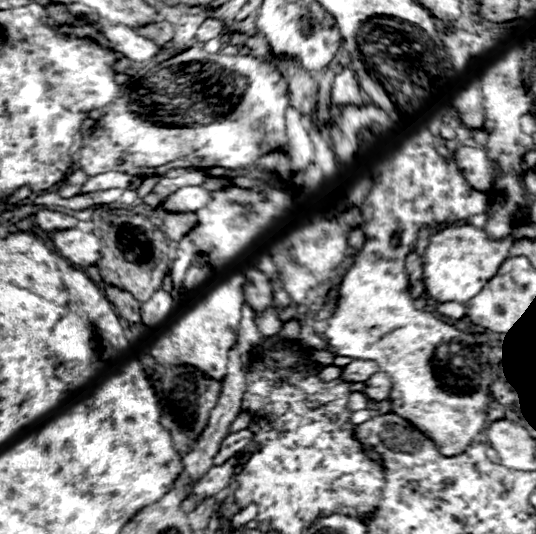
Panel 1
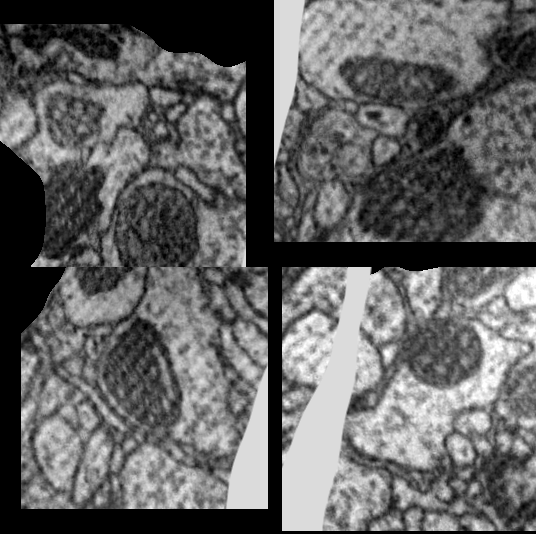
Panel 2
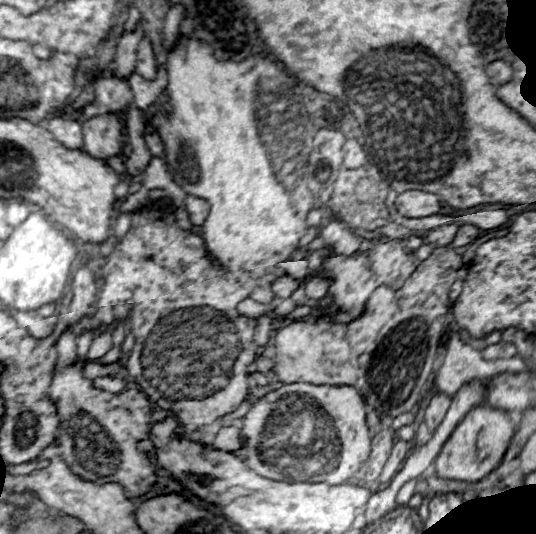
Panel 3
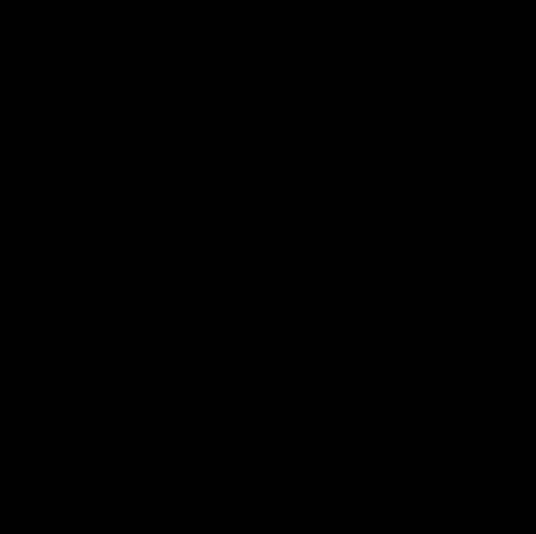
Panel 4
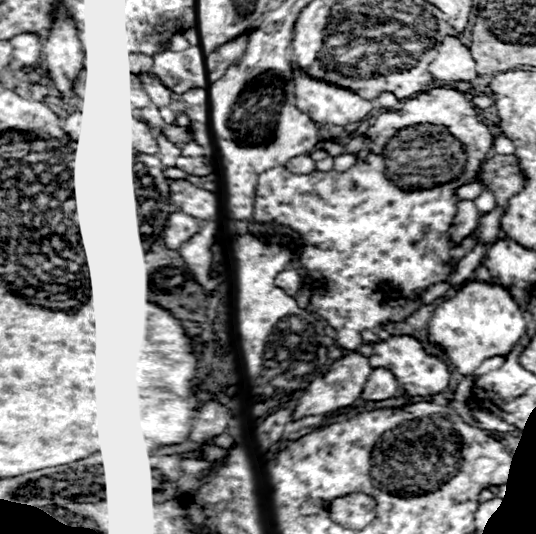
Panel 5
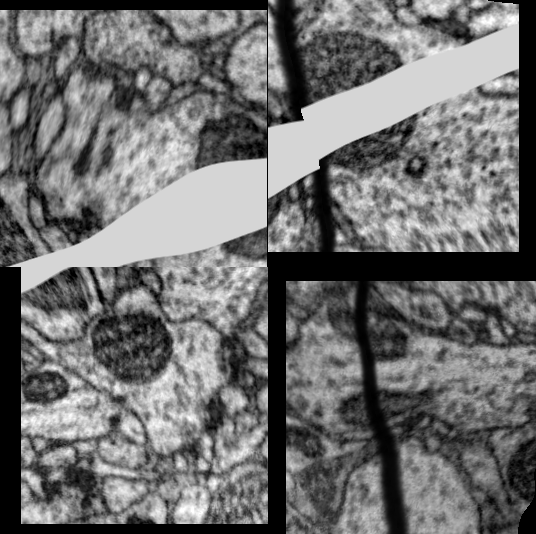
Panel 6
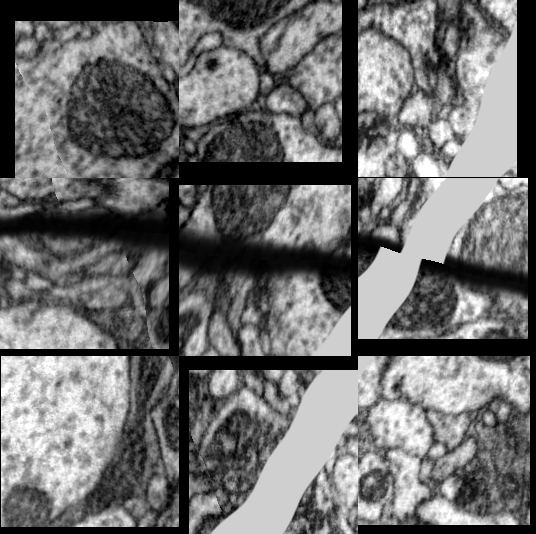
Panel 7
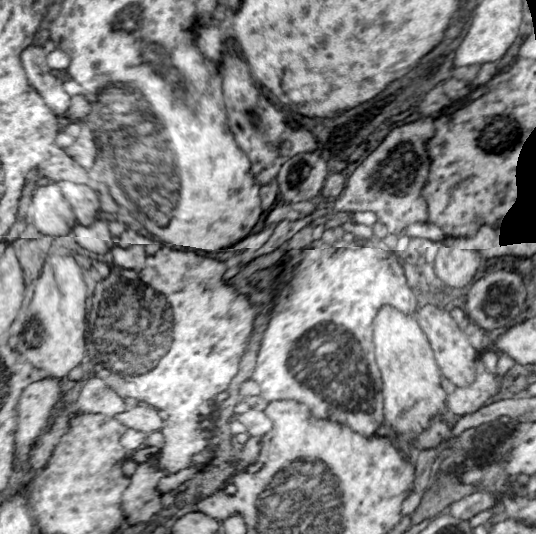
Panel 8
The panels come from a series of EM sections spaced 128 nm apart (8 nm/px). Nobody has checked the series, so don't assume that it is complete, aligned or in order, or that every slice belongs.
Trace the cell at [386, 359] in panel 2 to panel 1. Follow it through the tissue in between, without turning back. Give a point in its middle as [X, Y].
[454, 311]

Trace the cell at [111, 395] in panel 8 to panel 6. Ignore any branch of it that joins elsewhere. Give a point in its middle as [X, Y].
[207, 82]

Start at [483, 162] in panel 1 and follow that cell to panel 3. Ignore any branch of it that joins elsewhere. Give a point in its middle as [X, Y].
[99, 346]

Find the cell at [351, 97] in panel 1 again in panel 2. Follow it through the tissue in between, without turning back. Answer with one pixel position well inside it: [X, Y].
[90, 257]

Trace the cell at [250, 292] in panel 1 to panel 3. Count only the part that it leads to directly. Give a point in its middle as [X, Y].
[198, 209]

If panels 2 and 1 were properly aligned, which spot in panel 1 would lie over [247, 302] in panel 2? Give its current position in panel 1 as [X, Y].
[245, 211]

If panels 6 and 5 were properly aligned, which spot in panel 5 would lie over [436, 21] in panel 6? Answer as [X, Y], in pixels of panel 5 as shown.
[475, 528]

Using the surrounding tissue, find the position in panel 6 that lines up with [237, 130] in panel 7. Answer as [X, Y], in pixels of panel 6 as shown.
[248, 117]

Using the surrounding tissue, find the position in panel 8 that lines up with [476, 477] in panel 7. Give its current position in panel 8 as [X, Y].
[517, 407]

